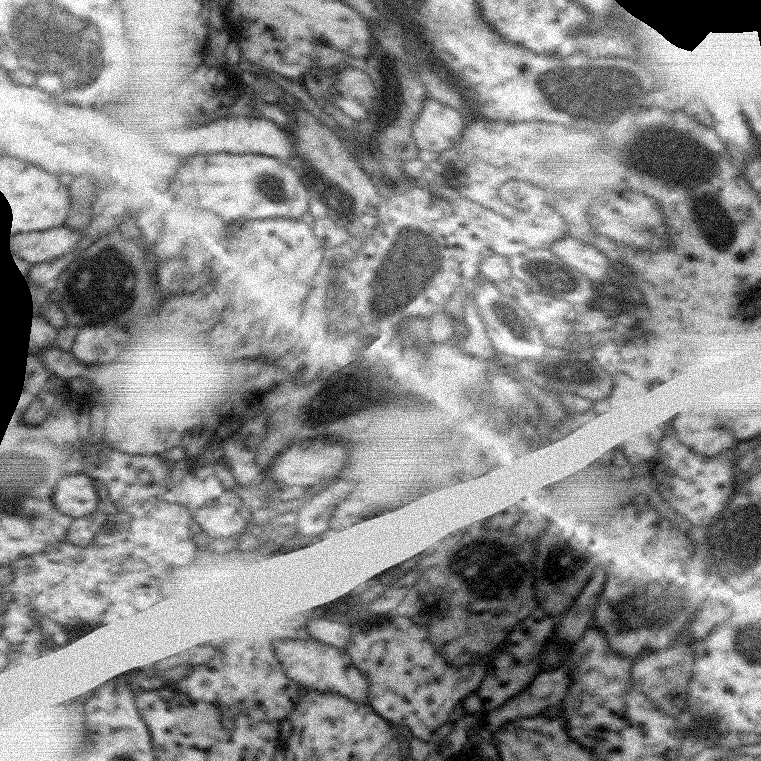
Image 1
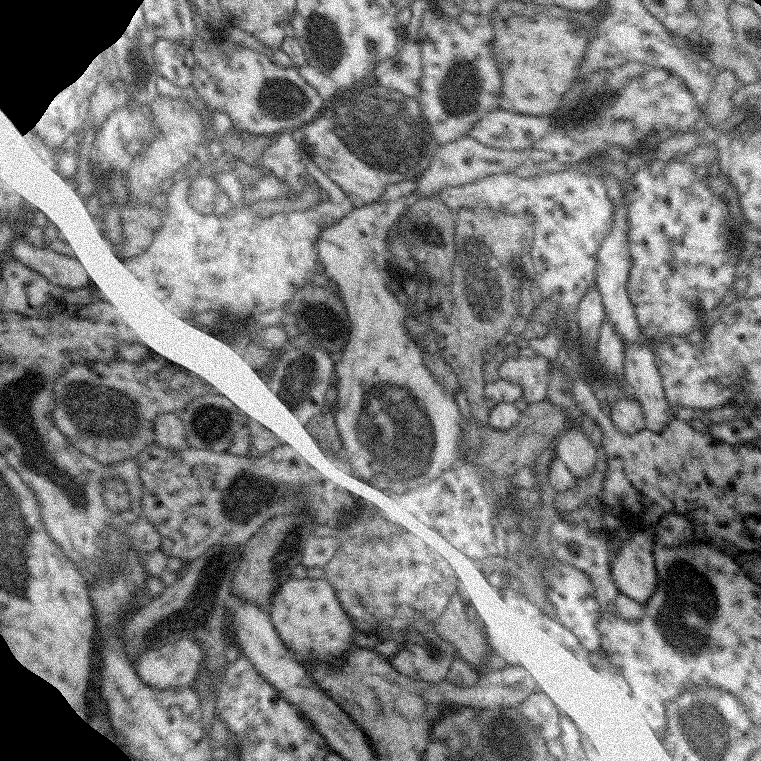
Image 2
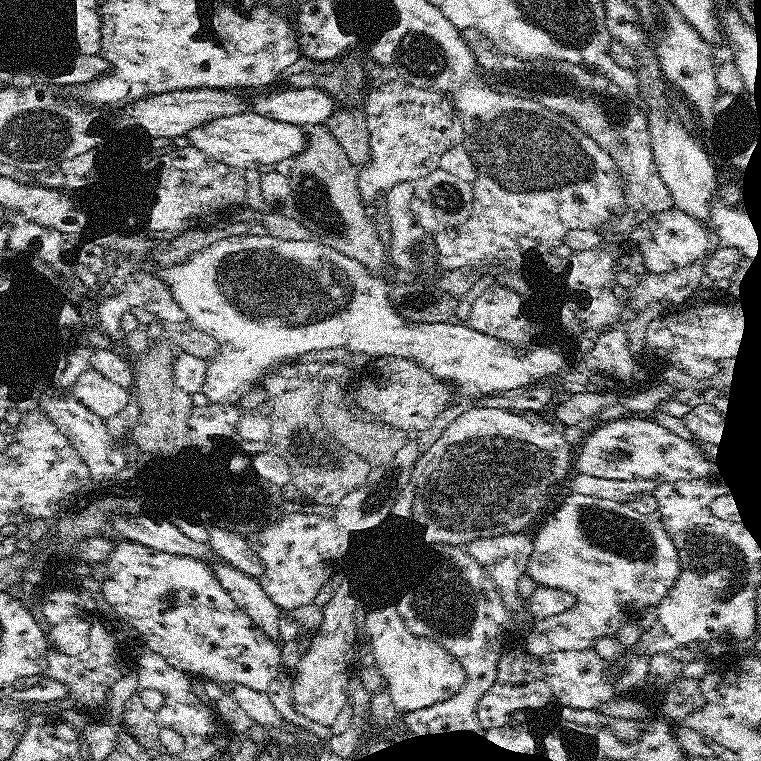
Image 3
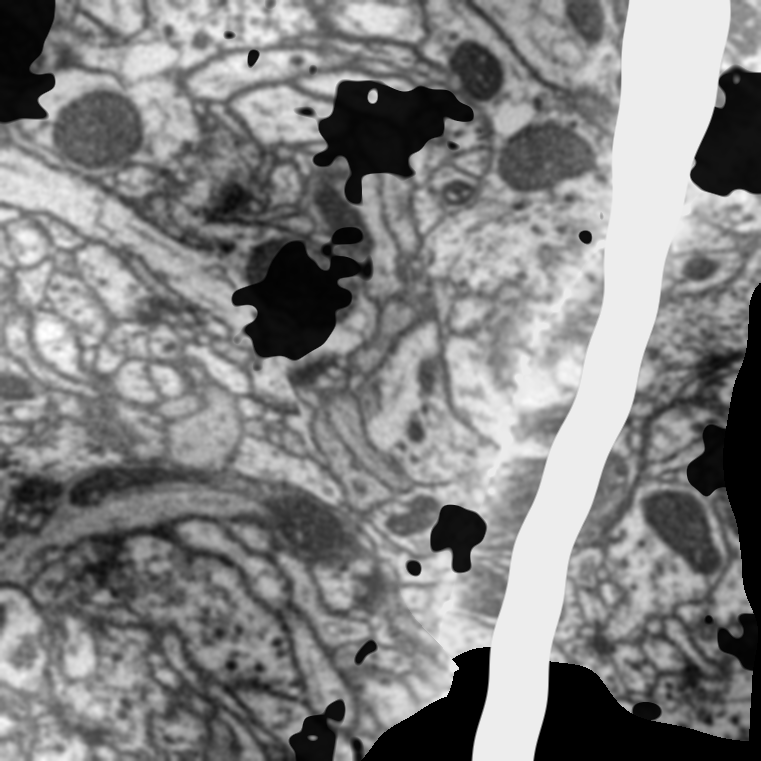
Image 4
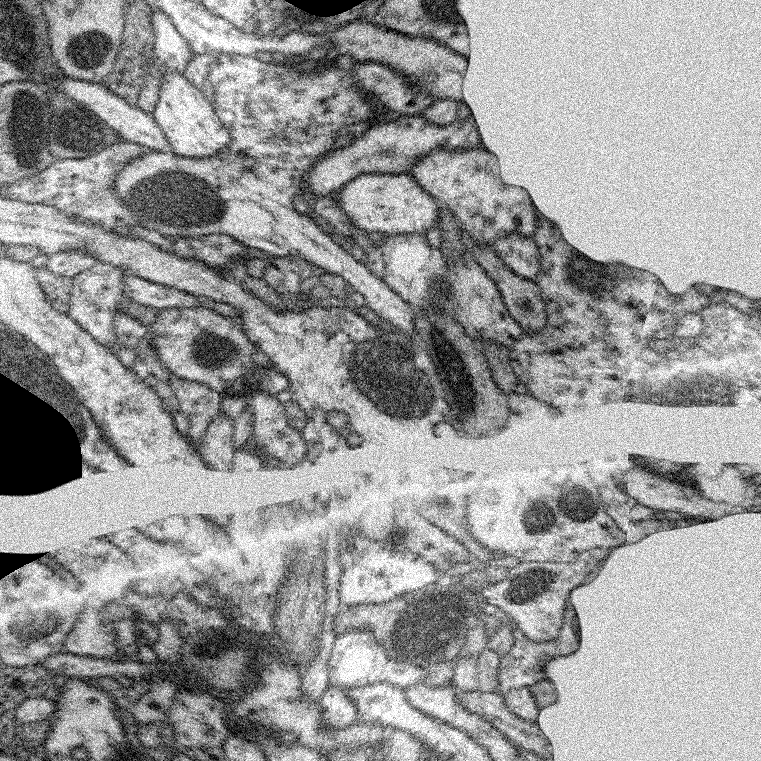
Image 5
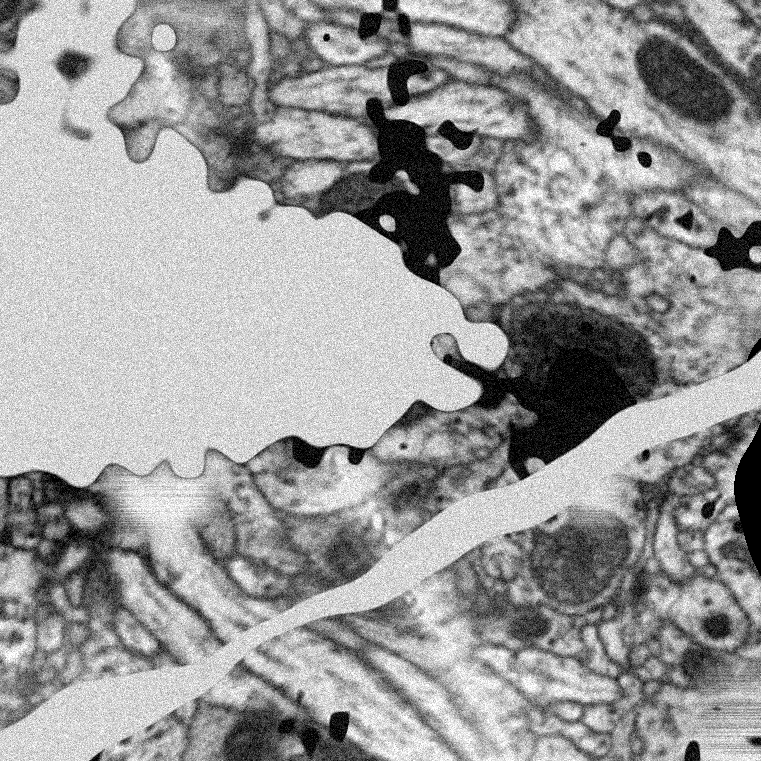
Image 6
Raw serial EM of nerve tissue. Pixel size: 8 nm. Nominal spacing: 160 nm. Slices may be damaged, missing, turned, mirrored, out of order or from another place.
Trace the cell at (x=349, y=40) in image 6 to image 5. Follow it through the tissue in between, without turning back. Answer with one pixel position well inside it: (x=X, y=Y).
(x=395, y=91)

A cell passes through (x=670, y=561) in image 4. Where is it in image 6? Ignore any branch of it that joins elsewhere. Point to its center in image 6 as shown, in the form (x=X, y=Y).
(x=704, y=608)

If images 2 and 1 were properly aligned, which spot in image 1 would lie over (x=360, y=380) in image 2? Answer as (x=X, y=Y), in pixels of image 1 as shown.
(x=466, y=354)

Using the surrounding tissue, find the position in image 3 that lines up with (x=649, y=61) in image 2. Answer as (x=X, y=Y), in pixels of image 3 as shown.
(x=342, y=714)

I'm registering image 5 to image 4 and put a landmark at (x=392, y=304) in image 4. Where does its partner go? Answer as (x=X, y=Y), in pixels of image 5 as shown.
(x=489, y=413)

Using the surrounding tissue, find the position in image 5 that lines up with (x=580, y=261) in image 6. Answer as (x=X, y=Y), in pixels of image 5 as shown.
(x=656, y=338)

